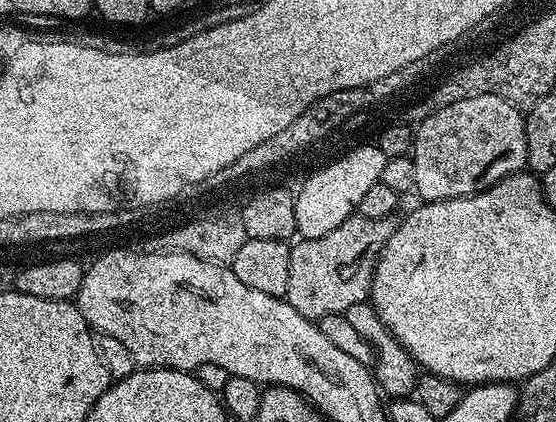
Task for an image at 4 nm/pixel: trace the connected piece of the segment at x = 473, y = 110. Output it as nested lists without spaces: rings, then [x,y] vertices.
[[[480,94],[447,104],[431,116],[416,123],[411,157],[415,164],[413,190],[422,203],[451,200],[477,194],[512,174],[522,173],[527,166],[527,136],[522,111],[505,98]]]

